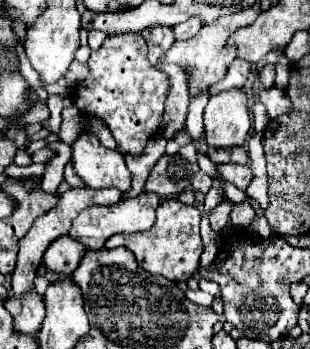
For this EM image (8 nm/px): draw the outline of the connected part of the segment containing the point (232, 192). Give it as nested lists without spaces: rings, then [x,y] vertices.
[[[218,173],[218,179],[222,185],[224,184],[226,198],[230,199],[230,201],[232,201],[234,204],[240,203],[247,199],[247,196],[244,191],[238,189],[233,184],[224,181],[219,173]]]

